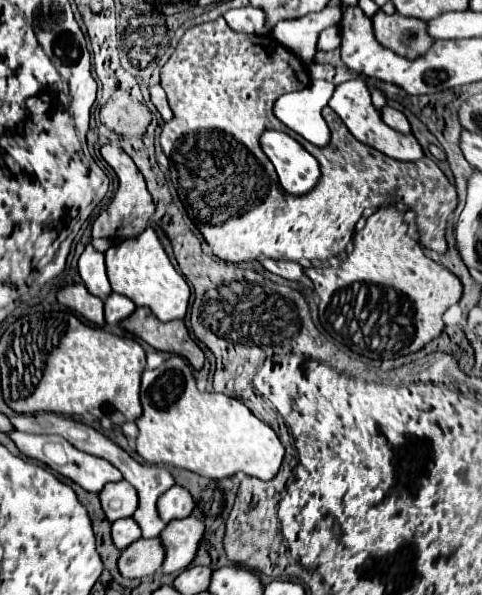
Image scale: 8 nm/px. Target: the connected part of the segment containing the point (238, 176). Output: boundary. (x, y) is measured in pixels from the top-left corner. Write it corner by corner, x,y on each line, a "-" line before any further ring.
218,17
216,21
190,27
162,67
162,87
168,95
174,117
162,127
160,145
178,171
178,197
212,253
230,263
258,259
260,255
270,259
308,259
322,263
346,249
354,235
354,225
362,217
364,209
380,207
388,201
388,191
396,191
396,197
400,197
406,207
414,207
420,199
420,243
436,253
446,253
448,243
444,237
444,223
456,209
456,187
448,181
442,169
428,157
414,163
394,161
370,145
358,143
330,107
324,109
324,119
332,131
330,143
326,147
316,147
306,139
300,141
320,161
322,177
318,185
306,195
288,195
282,189
272,163
260,147
260,135
266,129
290,131
280,119
276,119
272,107
282,93
302,90
311,83
308,67
300,61
302,59
298,55
280,45
274,37
236,33
226,25
224,17

